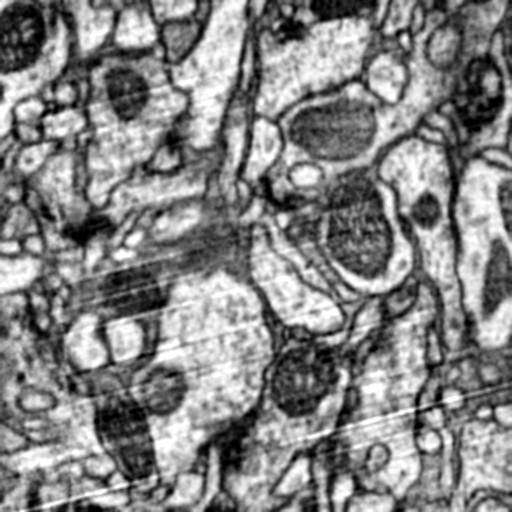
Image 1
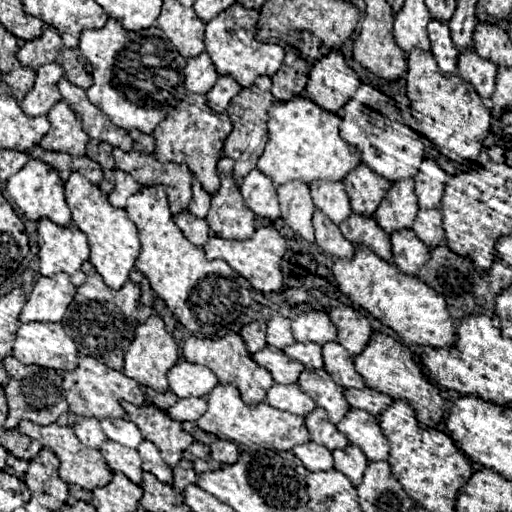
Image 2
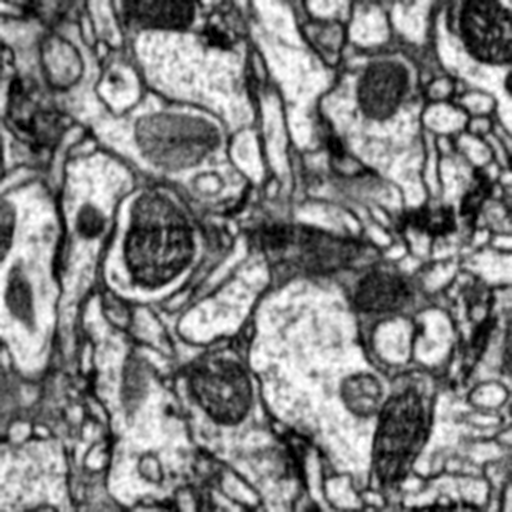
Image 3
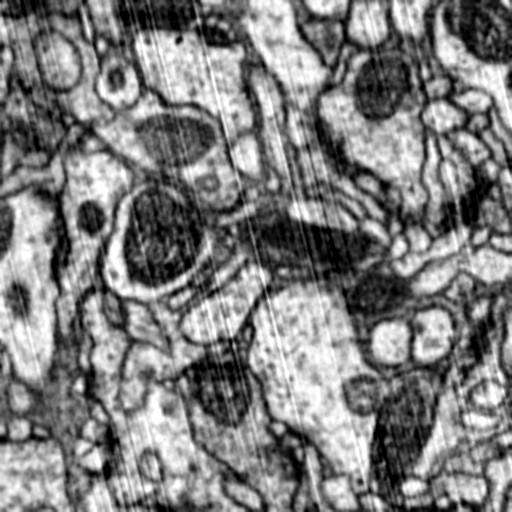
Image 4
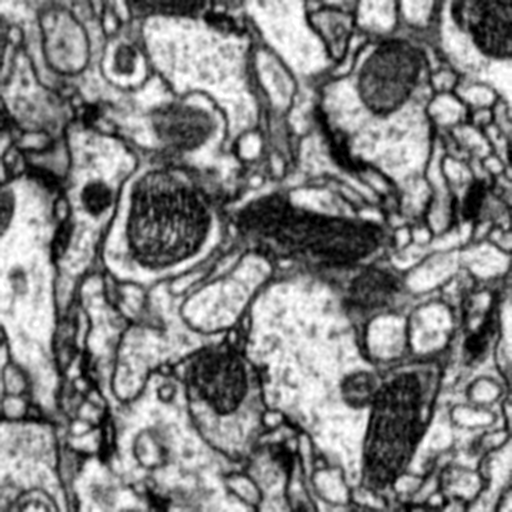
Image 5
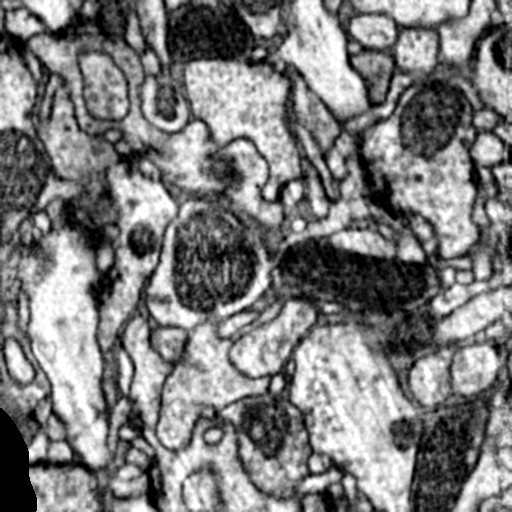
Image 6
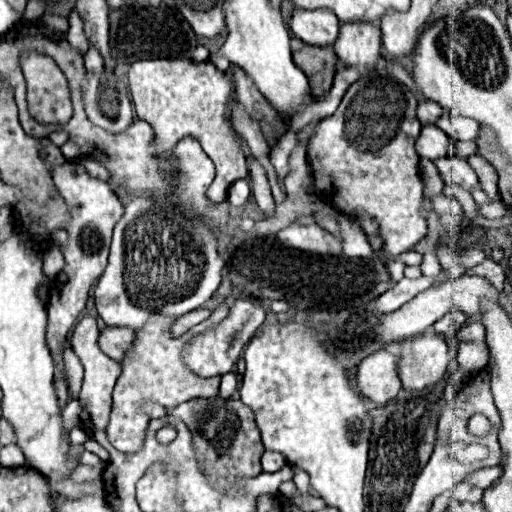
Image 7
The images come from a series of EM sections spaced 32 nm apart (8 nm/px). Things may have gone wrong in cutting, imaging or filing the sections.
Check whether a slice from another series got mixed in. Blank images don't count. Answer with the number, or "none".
2

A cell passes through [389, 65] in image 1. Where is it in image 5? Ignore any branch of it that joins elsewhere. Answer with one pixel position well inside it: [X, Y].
[124, 65]

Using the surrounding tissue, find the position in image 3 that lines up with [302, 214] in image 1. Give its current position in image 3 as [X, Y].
[212, 223]

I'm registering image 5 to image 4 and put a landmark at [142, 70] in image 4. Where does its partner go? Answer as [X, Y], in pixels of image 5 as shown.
[150, 55]

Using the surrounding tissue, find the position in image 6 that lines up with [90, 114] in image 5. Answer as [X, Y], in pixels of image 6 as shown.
[132, 160]

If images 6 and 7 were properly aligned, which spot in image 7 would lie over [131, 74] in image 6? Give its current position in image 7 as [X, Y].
[75, 76]

